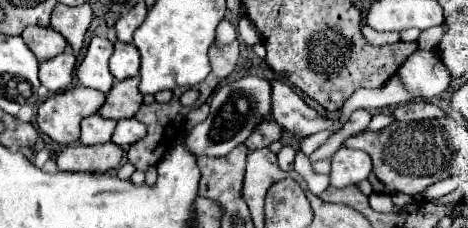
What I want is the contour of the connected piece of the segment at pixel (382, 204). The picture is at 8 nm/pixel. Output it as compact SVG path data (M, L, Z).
M372 194L370 196L370 206L376 210L376 212L392 212L394 210L394 202L390 196L386 194Z

